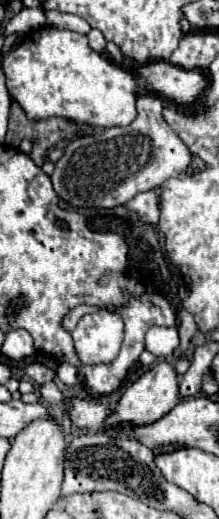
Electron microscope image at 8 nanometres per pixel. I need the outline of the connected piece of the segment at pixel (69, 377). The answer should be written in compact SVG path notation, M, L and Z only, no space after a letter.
M61 364L61 366L58 366L57 376L67 386L73 386L73 384L79 382L79 370L75 366L71 366L71 364Z

